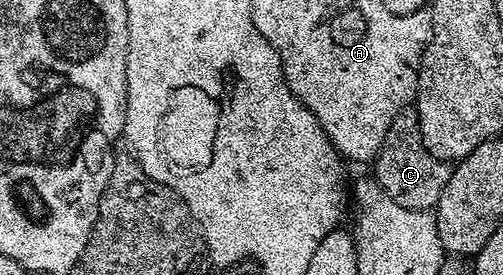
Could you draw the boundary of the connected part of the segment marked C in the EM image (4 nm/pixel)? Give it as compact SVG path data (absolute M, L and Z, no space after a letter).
M408 107L399 112L393 121L393 127L385 135L385 143L373 162L373 176L381 188L388 193L401 207L410 209L434 210L441 199L441 191L445 191L445 183L449 183L452 166L448 162L437 159L425 147L419 115L414 108Z

